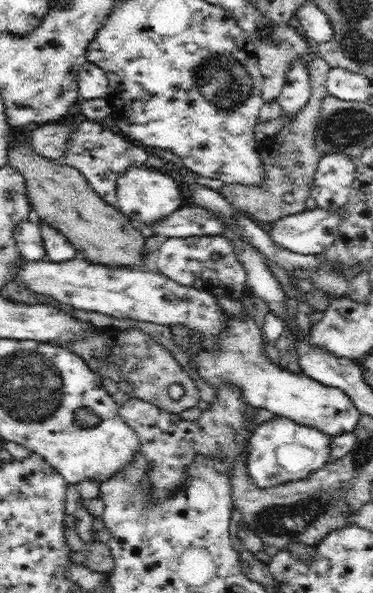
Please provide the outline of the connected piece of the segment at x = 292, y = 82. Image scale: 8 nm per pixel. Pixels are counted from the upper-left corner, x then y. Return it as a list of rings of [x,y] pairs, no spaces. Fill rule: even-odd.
[[[306,61],[296,62],[287,73],[287,82],[277,102],[281,106],[282,115],[295,118],[303,107],[308,105],[311,96],[310,74]]]

